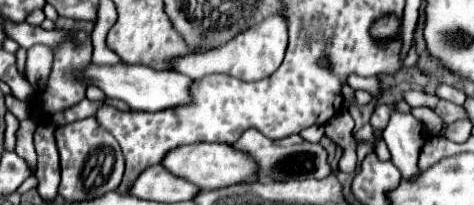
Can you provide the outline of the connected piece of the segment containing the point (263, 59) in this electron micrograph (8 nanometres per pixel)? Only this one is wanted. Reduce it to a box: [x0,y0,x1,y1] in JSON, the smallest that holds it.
[172,16,288,80]

